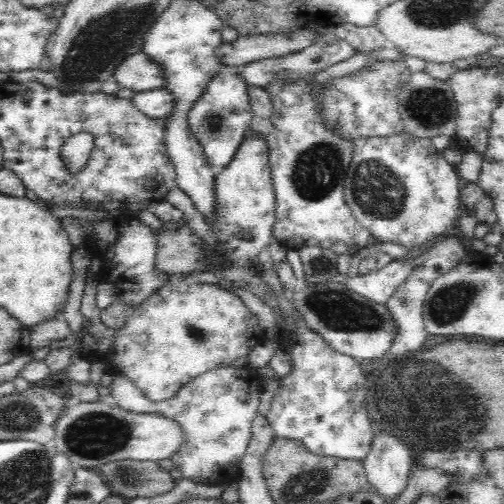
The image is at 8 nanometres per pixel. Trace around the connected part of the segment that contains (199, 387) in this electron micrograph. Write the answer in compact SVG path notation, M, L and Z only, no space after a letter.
M228 366L215 368L215 370L198 376L194 381L188 382L186 387L182 388L176 396L160 402L148 400L128 379L122 376L115 381L111 393L118 406L128 412L157 414L173 420L183 432L184 439L184 444L169 458L174 468L182 474L181 478L190 480L196 485L216 485L226 472L234 472L234 476L236 476L236 468L240 466L240 461L246 455L251 440L251 422L257 415L260 394L263 391L262 378L258 375L256 369L247 367L247 370L245 370L245 368Z

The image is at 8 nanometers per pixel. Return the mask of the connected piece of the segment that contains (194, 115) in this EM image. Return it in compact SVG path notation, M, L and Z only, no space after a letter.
M237 73L217 74L207 83L206 90L196 99L188 114L190 131L203 147L204 156L215 177L232 162L240 144L244 142L246 132L250 129L250 121L254 116L250 109L248 88Z

